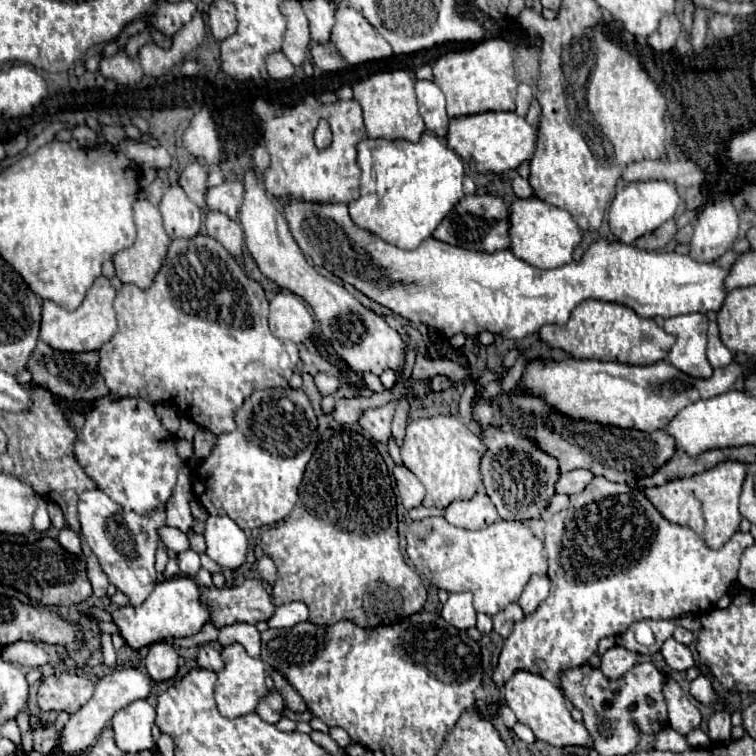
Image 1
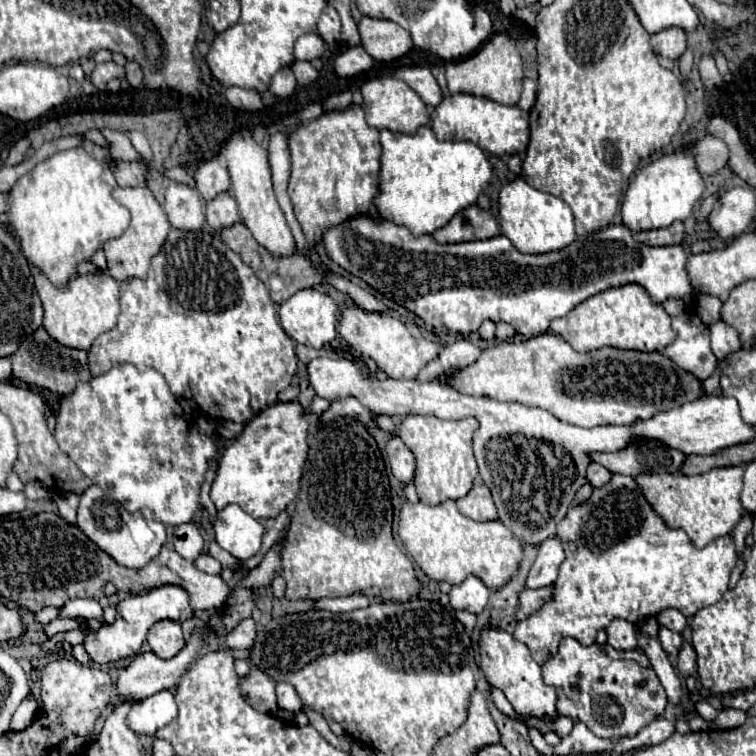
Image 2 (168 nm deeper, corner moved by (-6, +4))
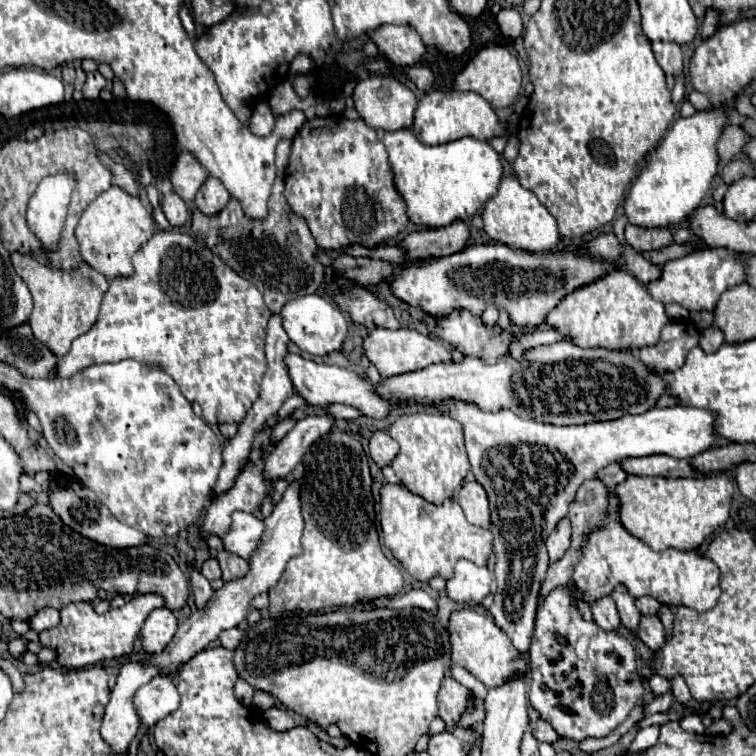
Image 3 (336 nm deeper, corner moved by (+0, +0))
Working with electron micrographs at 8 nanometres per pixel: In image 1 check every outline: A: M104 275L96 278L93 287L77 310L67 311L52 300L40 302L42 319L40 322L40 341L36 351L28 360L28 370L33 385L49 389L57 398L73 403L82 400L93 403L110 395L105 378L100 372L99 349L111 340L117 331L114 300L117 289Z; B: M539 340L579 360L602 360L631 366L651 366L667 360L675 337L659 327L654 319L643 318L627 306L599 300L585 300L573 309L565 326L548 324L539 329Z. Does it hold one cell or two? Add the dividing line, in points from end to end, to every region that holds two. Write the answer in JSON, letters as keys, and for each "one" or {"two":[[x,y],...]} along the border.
{"A":{"two":[[40,341],[42,340],[54,349],[61,351],[97,351]]},"B":"one"}

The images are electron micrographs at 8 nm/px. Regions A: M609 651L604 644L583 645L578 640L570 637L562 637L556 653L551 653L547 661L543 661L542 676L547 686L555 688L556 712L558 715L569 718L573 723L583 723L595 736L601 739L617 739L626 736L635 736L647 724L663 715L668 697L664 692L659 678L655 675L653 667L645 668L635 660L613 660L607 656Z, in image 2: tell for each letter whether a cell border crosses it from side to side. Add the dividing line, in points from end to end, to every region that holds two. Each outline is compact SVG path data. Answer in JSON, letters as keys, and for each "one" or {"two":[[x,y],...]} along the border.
{"A":"one"}

